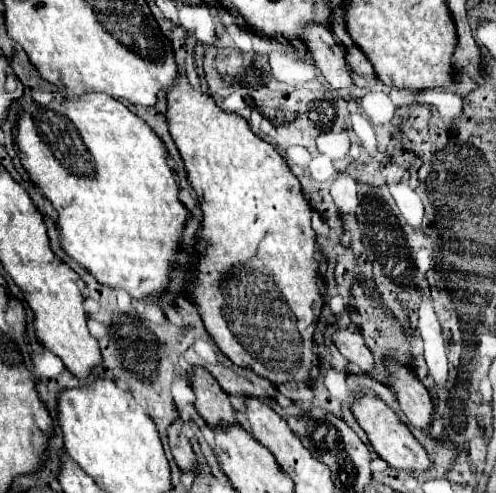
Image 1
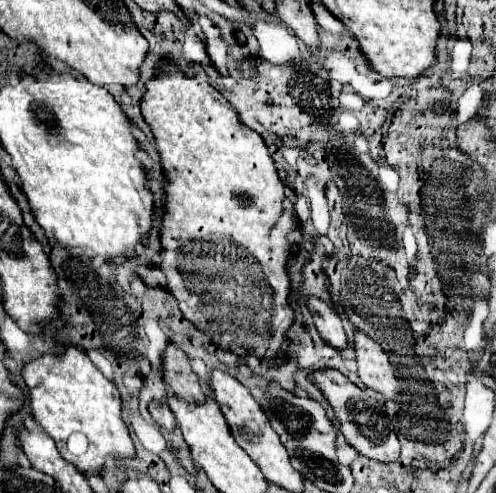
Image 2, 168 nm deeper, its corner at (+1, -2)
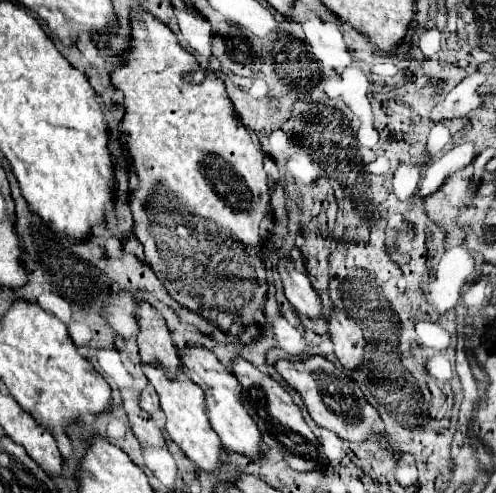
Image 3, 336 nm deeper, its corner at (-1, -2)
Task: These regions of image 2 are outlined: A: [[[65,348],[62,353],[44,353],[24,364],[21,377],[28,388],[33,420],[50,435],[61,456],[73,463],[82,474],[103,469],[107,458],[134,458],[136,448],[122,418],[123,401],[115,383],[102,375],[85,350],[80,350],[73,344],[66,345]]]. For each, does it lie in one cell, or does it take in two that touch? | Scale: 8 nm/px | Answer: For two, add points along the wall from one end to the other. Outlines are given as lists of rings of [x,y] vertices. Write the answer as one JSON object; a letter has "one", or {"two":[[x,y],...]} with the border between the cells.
{"A":"one"}

